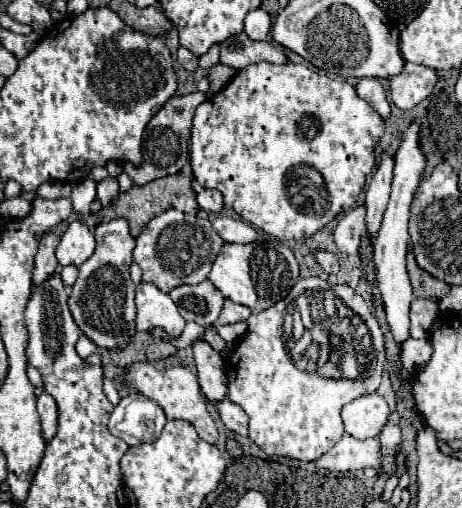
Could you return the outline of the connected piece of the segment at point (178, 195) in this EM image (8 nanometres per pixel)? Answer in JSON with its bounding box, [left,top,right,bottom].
[87,174,199,238]

